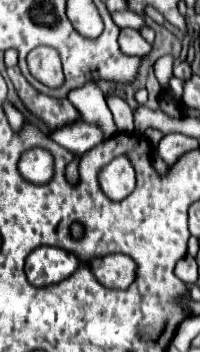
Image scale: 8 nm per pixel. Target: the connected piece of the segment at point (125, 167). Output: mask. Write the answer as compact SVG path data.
M126 156L114 158L100 170L100 188L110 200L126 198L136 186L136 174Z

